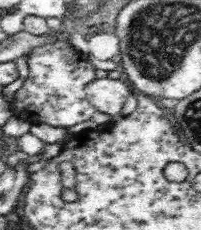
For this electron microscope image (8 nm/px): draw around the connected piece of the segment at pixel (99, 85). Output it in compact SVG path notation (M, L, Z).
M97 78L86 86L86 98L99 112L117 115L123 109L127 97L134 92L124 79Z

